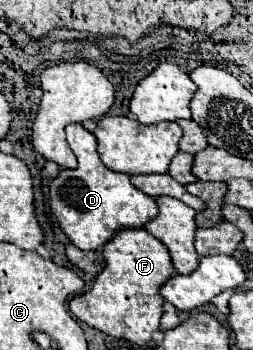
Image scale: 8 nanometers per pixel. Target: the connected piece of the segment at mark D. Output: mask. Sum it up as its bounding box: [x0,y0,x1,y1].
[51,125,157,251]

